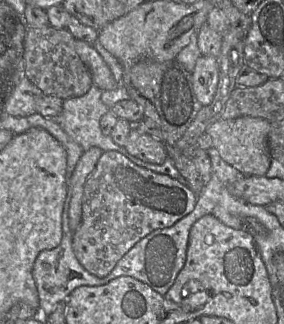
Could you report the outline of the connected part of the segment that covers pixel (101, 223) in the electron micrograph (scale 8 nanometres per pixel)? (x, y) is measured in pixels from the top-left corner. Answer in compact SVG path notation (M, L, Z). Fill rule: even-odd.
M103 151L84 183L81 223L72 233L74 255L87 272L104 277L139 240L192 212L196 200L197 194L181 179L139 167L118 152Z

